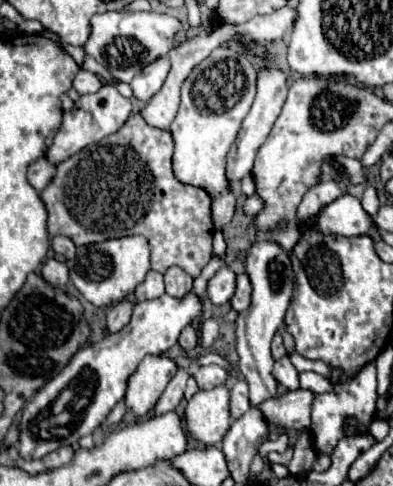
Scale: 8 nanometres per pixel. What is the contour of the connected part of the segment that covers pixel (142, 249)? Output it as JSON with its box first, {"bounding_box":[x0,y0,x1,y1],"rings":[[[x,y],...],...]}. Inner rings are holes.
{"bounding_box":[70,235,150,307],"rings":[[[130,235],[120,239],[108,239],[94,245],[84,245],[76,249],[74,261],[70,265],[70,281],[84,295],[86,301],[102,307],[122,301],[132,293],[132,289],[144,281],[144,273],[150,269],[150,245],[142,235]]]}

